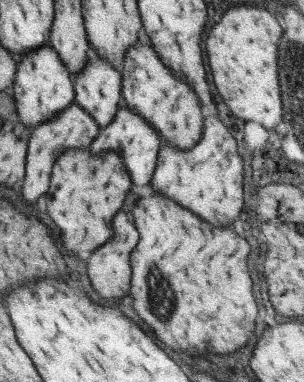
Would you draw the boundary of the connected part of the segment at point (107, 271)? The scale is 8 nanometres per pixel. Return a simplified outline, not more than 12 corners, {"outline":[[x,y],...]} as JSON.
{"outline":[[120,211],[113,235],[84,258],[95,292],[114,303],[130,290],[139,232]]}

